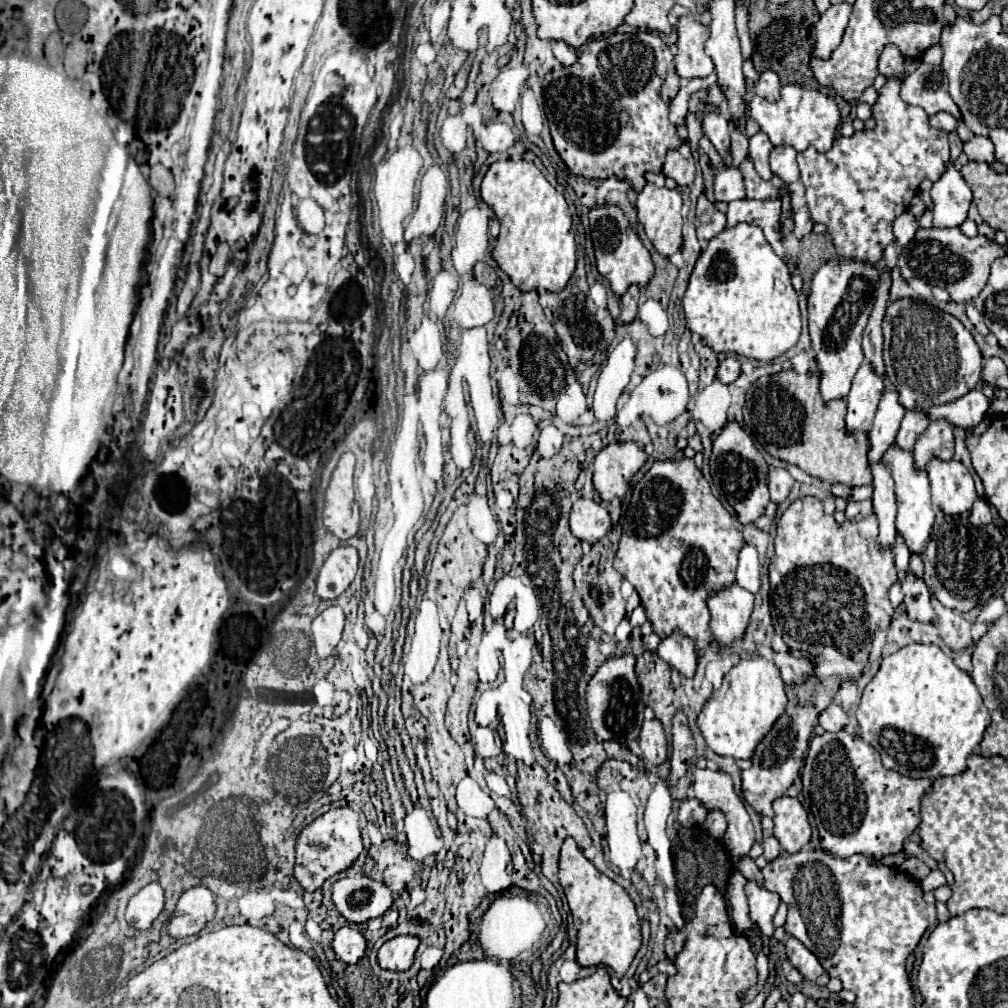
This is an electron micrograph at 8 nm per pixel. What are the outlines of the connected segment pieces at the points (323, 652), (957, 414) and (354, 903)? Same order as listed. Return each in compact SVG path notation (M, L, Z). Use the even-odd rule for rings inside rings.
M330 606L312 620L314 646L320 658L328 658L334 652L342 636L342 628L344 628L344 612L340 606Z
M974 388L966 396L954 400L954 402L942 404L942 406L932 406L926 412L928 412L930 422L934 422L936 418L944 418L954 426L962 426L962 428L970 430L982 422L988 408L990 408L990 400L984 396L984 392L980 388Z
M362 874L340 878L332 886L332 902L350 924L362 924L382 916L392 906L392 890Z

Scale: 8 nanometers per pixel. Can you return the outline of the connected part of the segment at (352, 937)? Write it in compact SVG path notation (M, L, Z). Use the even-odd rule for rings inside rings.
M352 926L340 928L334 934L332 946L334 946L336 958L346 962L346 964L356 964L364 956L364 952L366 952L364 936L356 928L352 928Z

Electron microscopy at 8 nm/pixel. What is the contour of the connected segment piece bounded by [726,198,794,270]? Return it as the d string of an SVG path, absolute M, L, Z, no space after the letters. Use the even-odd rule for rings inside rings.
M772 198L772 200L736 200L728 204L728 226L736 226L738 222L748 222L756 224L762 228L766 239L776 250L776 254L786 262L789 269L794 270L794 263L788 260L788 255L782 246L782 226L780 226L780 216L782 216L782 200Z

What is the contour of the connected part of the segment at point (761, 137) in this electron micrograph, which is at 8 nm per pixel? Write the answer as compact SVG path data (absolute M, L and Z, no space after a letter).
M758 132L756 136L750 138L750 160L754 162L754 168L756 172L764 178L764 180L770 180L772 178L772 172L770 172L770 166L768 166L768 154L774 146L770 144L768 136L764 132Z

